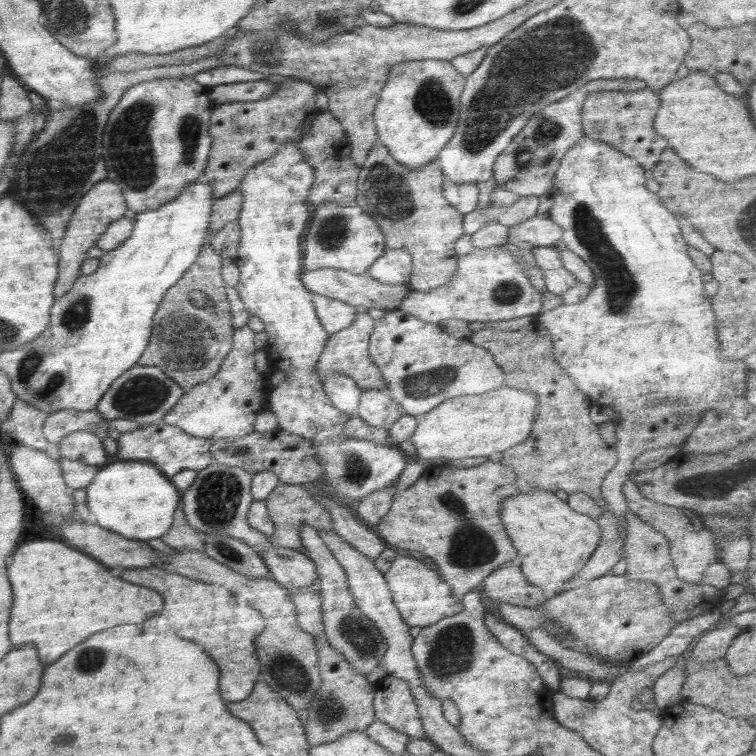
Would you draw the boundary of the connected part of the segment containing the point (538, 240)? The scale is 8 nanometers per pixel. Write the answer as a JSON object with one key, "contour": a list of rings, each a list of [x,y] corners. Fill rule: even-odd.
{"contour":[[[534,215],[509,227],[508,239],[528,242],[534,247],[552,247],[562,244],[562,229],[549,216]]]}

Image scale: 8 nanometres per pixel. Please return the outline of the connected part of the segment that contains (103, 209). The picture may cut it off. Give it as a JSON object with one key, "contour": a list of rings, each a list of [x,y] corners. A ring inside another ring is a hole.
{"contour":[[[105,179],[98,181],[82,198],[76,206],[67,228],[64,230],[64,238],[59,247],[60,265],[58,267],[58,282],[54,288],[54,296],[60,298],[67,294],[75,280],[81,275],[80,266],[85,261],[86,252],[96,244],[96,240],[106,232],[111,222],[124,217],[127,202],[124,195],[115,182]]]}

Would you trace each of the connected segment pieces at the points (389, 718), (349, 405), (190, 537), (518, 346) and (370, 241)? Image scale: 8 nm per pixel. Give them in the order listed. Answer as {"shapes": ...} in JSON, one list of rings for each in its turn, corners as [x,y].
{"shapes":[[[[388,675],[374,684],[375,719],[384,721],[392,729],[406,733],[410,739],[426,739],[416,700],[406,680]]],[[[343,375],[328,377],[323,384],[323,390],[329,396],[332,405],[348,417],[353,417],[357,412],[364,392],[352,378]]],[[[178,506],[174,514],[172,528],[160,540],[173,549],[204,552],[204,536],[188,524],[181,506]]],[[[535,321],[520,330],[477,330],[470,340],[494,355],[494,361],[504,372],[505,386],[532,390],[538,395],[539,412],[530,437],[498,456],[500,462],[512,467],[516,473],[519,490],[582,492],[592,497],[604,512],[606,500],[602,494],[602,482],[617,463],[617,452],[602,440],[598,426],[590,419],[586,396],[556,364],[553,340],[547,330]]],[[[322,203],[313,208],[312,213],[302,242],[304,272],[332,267],[362,274],[384,254],[385,234],[380,231],[378,223],[357,204]]]]}

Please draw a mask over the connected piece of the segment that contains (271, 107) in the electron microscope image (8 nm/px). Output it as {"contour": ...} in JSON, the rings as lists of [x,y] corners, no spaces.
{"contour":[[[279,79],[278,90],[268,98],[216,105],[210,117],[209,135],[212,148],[203,173],[204,179],[212,184],[214,201],[236,191],[249,168],[274,155],[280,145],[288,143],[288,141],[301,142],[322,109],[323,104],[317,100],[317,89],[310,82],[289,79]]]}

